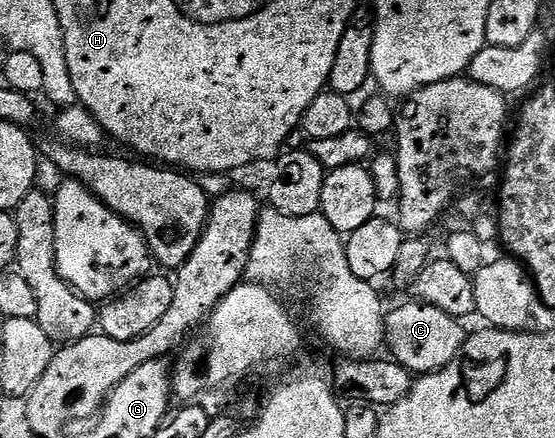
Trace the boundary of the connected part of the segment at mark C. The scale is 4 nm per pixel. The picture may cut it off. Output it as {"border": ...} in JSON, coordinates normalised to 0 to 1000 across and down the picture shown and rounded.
{"border":[[[742,689],[744,694],[723,694],[692,715],[694,781],[692,792],[701,795],[699,811],[726,836],[735,849],[764,854],[787,849],[798,836],[805,836],[827,808],[827,799],[838,785],[841,751],[832,733],[820,721],[809,721],[798,708],[791,708],[775,694]]]}

